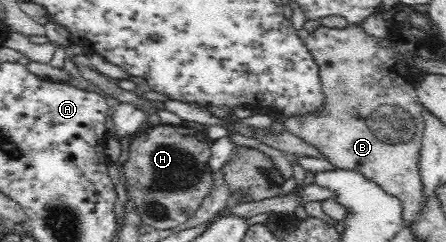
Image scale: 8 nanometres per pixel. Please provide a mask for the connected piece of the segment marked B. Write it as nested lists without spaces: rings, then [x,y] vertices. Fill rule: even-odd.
[[[318,24],[316,28],[308,30],[308,34],[301,39],[309,54],[317,64],[318,76],[325,98],[325,107],[320,115],[288,117],[284,120],[286,130],[302,137],[304,140],[318,145],[324,156],[337,169],[351,171],[374,184],[382,190],[384,195],[392,196],[399,205],[399,222],[412,225],[421,221],[423,211],[426,210],[426,197],[423,184],[418,175],[417,137],[411,126],[419,124],[421,118],[415,115],[414,102],[408,101],[408,95],[403,91],[401,85],[394,84],[396,80],[390,80],[388,88],[384,88],[378,80],[378,41],[361,31],[358,24],[350,24],[346,28],[330,28]]]

